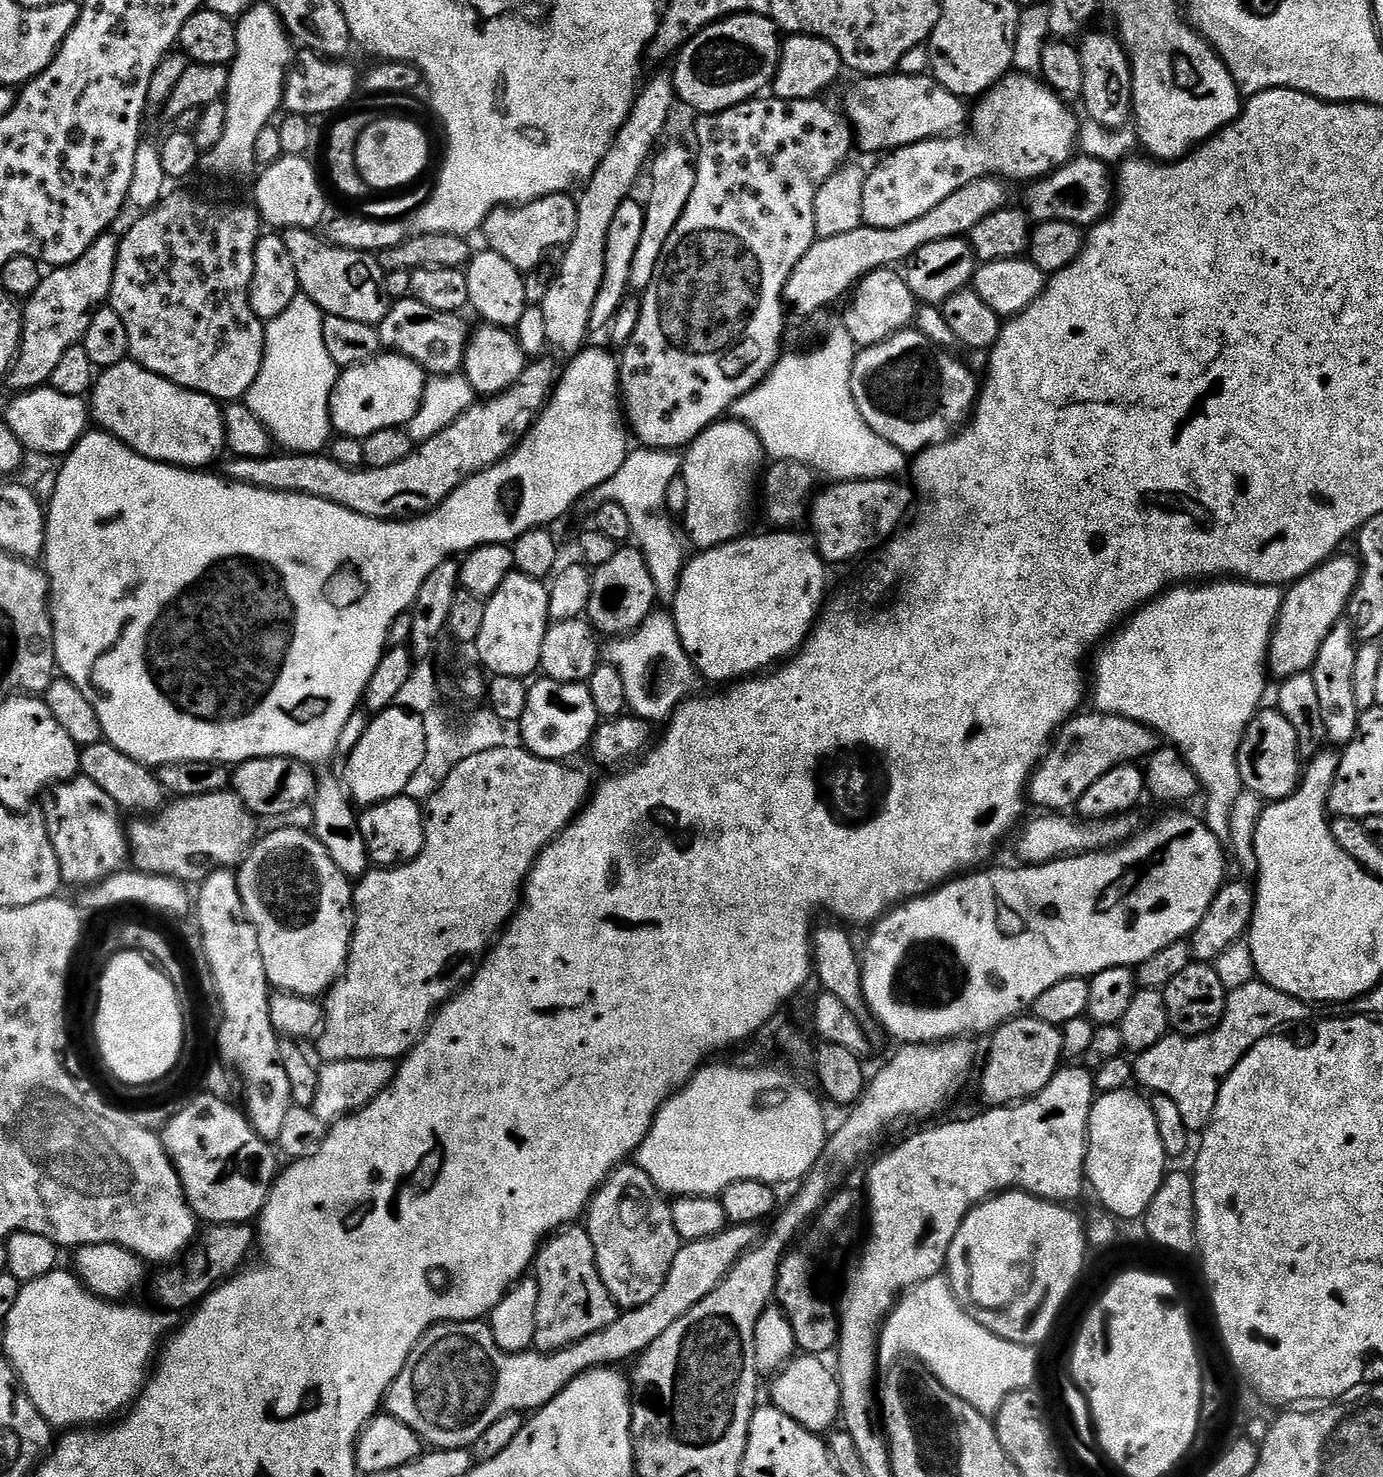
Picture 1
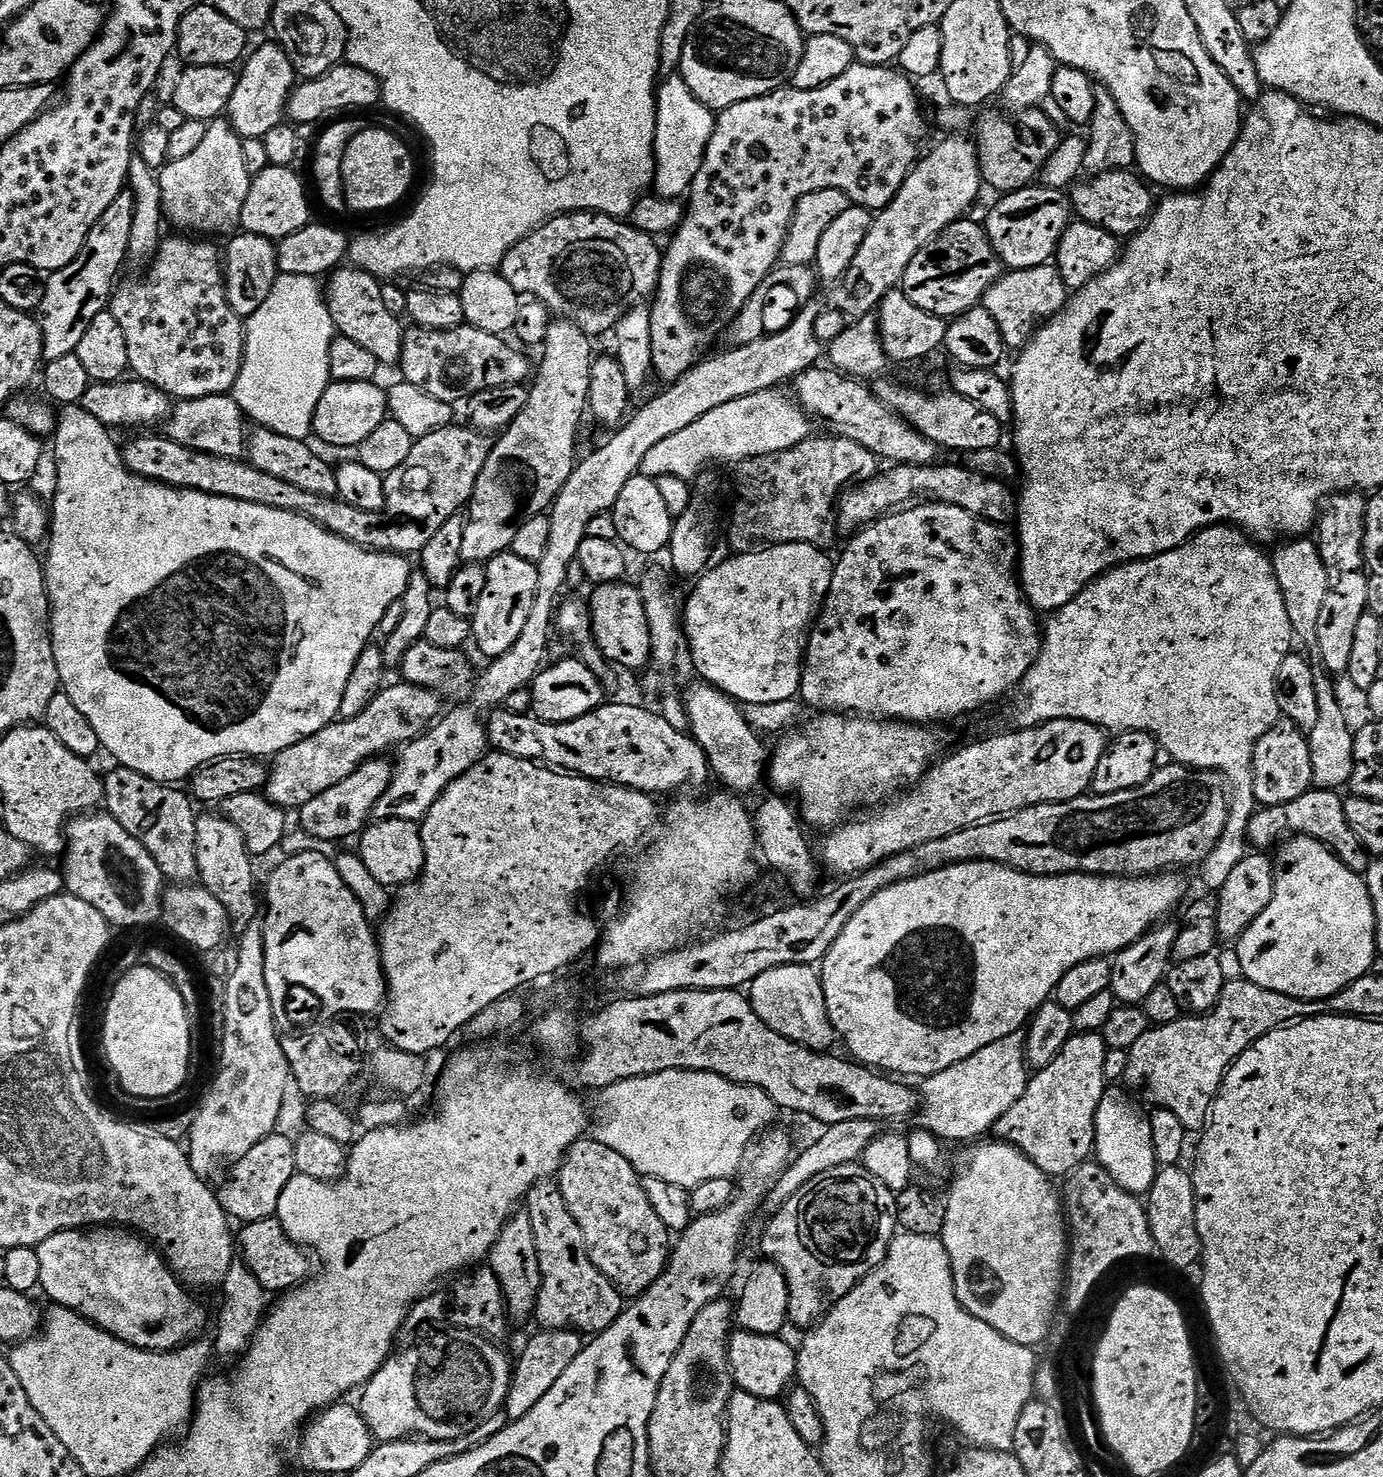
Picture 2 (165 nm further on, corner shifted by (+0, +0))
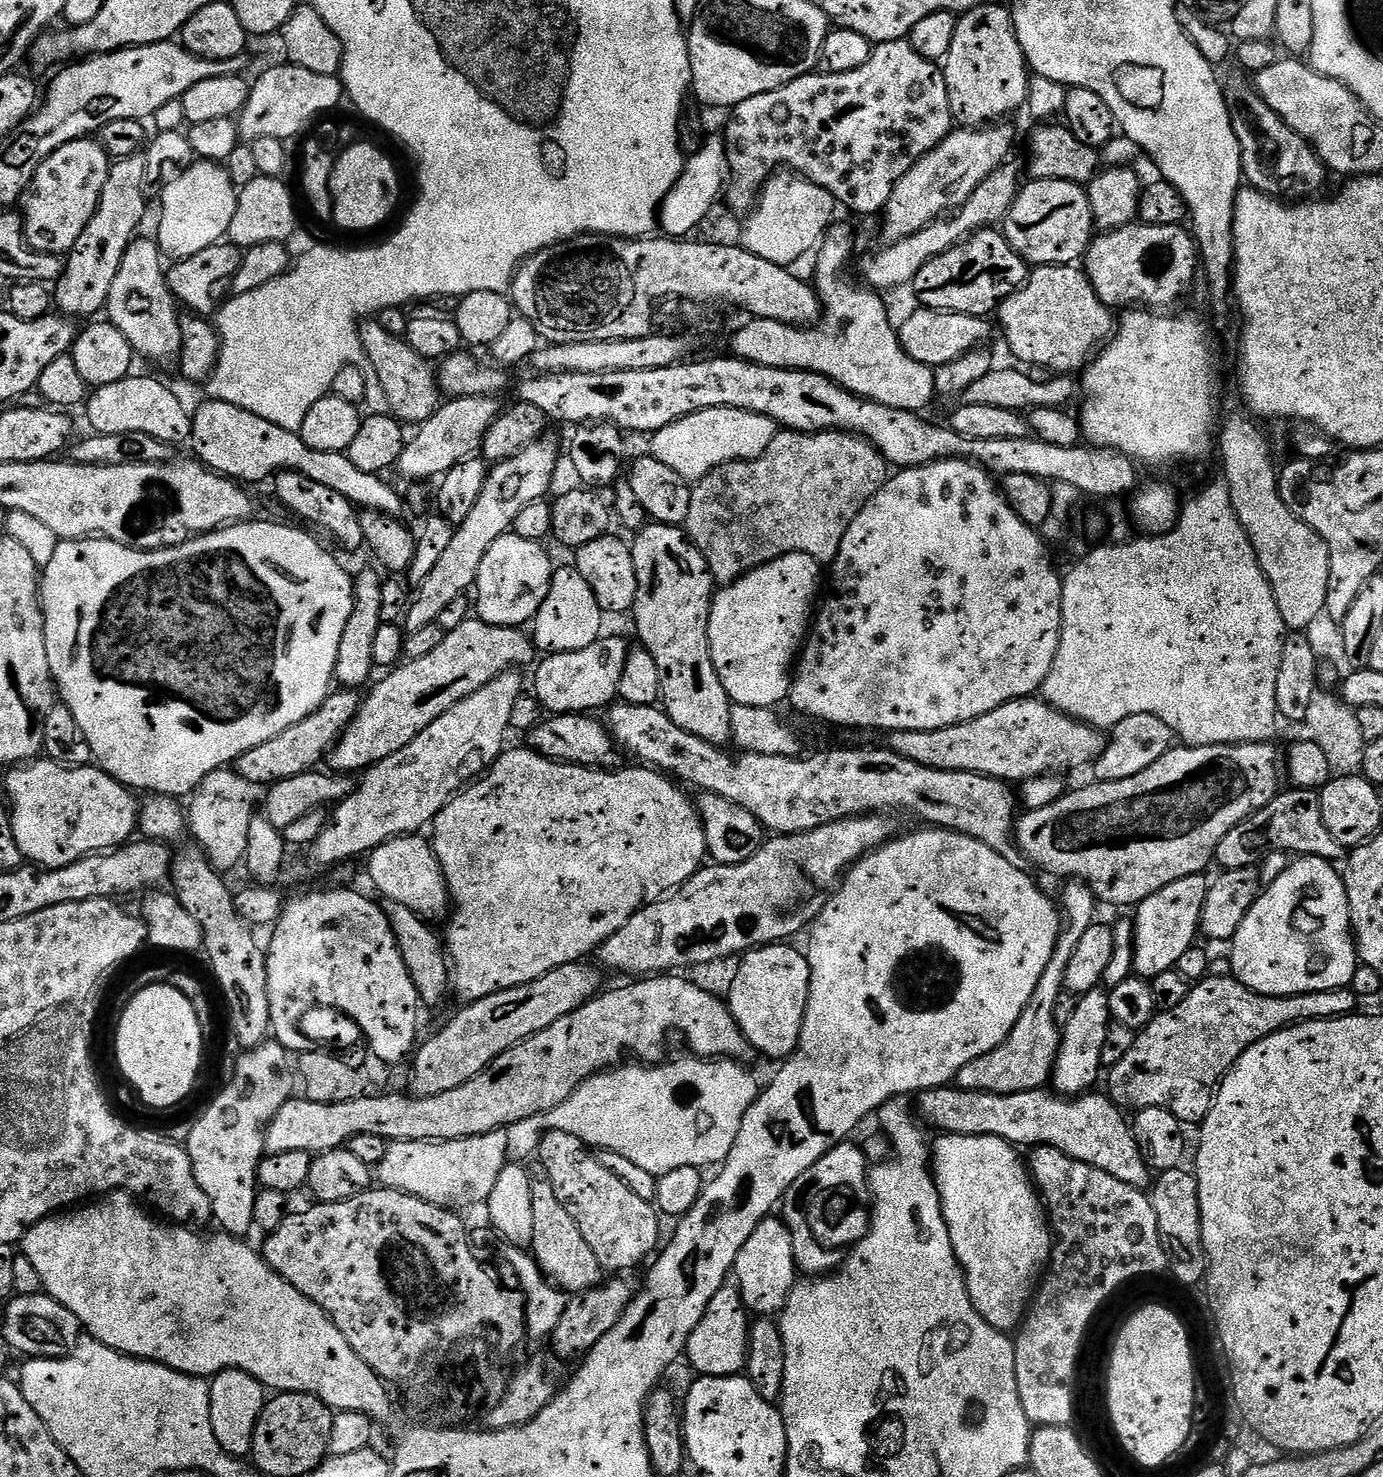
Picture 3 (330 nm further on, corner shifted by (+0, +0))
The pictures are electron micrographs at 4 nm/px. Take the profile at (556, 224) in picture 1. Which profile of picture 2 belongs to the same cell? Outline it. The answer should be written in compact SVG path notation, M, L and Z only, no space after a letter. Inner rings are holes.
M565 212L562 216L555 216L553 220L547 220L545 224L534 229L526 238L522 238L504 256L504 261L499 266L499 273L514 286L514 290L519 292L521 297L531 298L533 301L545 304L553 317L569 320L571 324L576 324L589 338L599 338L604 333L611 333L613 328L625 314L636 305L643 305L655 293L656 287L660 285L660 262L662 259L662 248L653 237L647 232L632 227L631 223L614 216L604 216L600 212Z

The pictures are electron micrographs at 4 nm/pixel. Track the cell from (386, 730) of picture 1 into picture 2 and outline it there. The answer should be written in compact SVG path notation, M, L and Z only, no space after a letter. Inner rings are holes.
M377 758L368 760L350 778L338 782L338 786L330 786L330 790L322 790L318 798L310 798L298 810L300 816L299 831L305 832L308 836L322 839L327 842L334 840L348 840L359 837L360 833L368 827L373 819L378 798L386 794L386 790L392 781L393 761L388 758Z

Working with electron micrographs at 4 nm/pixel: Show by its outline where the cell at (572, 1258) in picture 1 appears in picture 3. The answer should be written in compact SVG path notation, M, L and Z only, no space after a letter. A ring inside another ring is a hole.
M543 1166L533 1167L531 1173L530 1194L534 1213L534 1234L530 1245L532 1258L551 1283L569 1294L596 1288L605 1279L606 1273L600 1267L598 1258L594 1258L594 1250L590 1250L586 1238L582 1238L582 1230L578 1230L578 1222L574 1222L566 1206L558 1202L558 1194L554 1194L550 1174L546 1174Z

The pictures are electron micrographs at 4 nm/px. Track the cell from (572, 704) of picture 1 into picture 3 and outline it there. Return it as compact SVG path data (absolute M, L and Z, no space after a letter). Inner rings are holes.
M608 634L586 649L545 655L535 665L534 695L539 698L540 705L552 714L592 714L595 708L607 709L620 695L622 670L629 651L630 644L622 637Z

